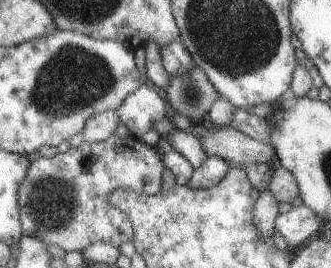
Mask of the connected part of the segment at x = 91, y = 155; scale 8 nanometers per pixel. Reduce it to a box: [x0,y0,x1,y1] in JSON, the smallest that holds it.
[19,134,166,252]

